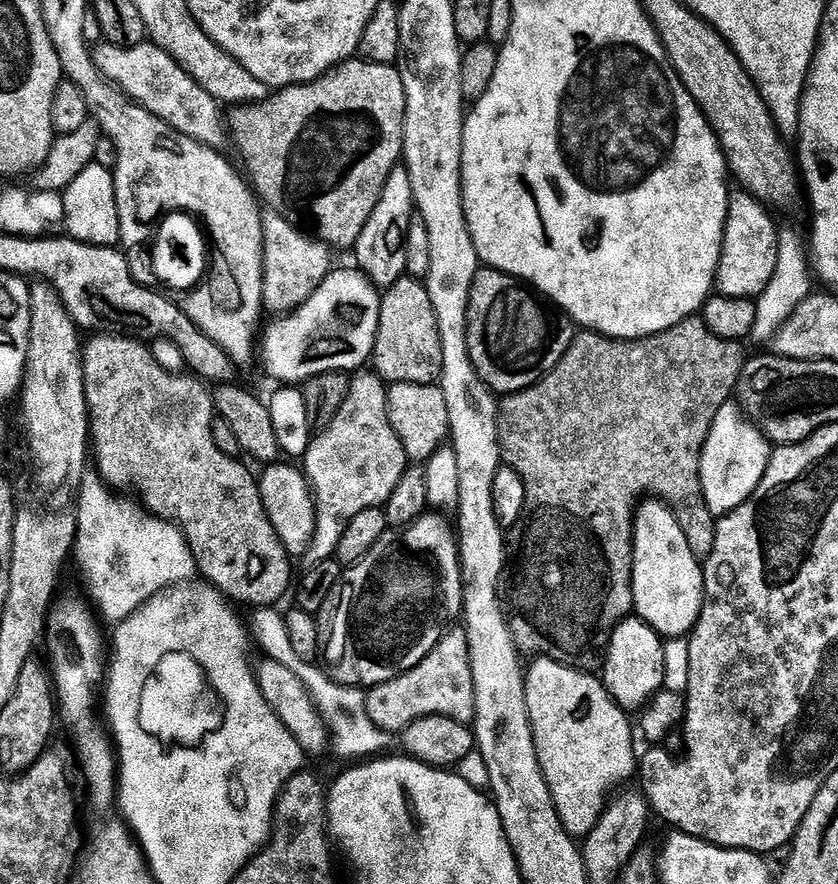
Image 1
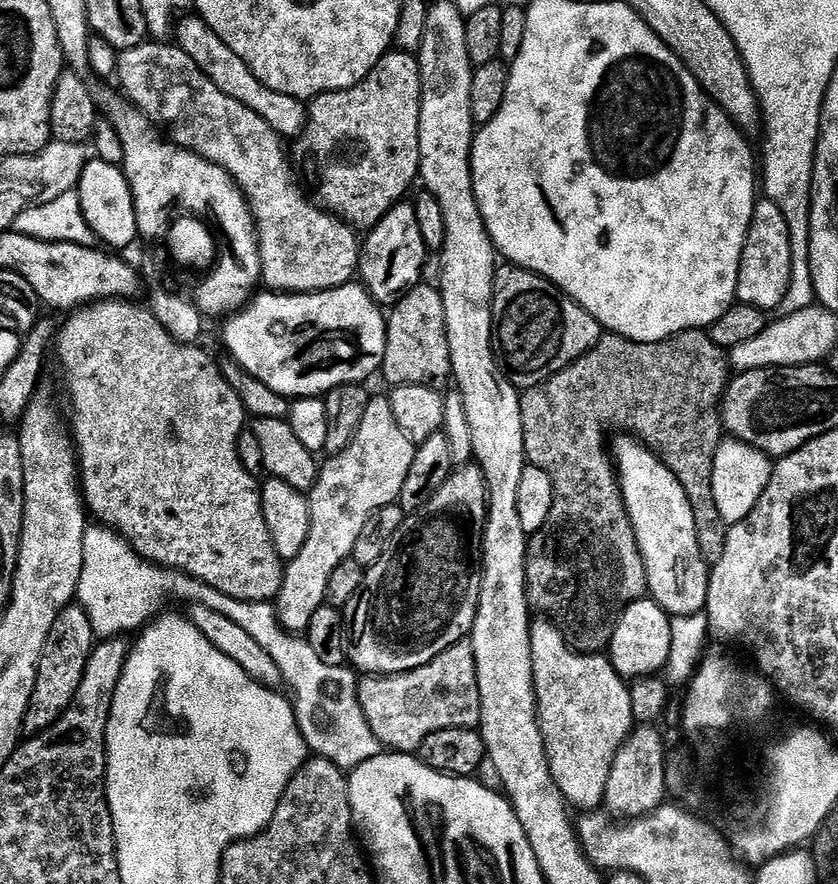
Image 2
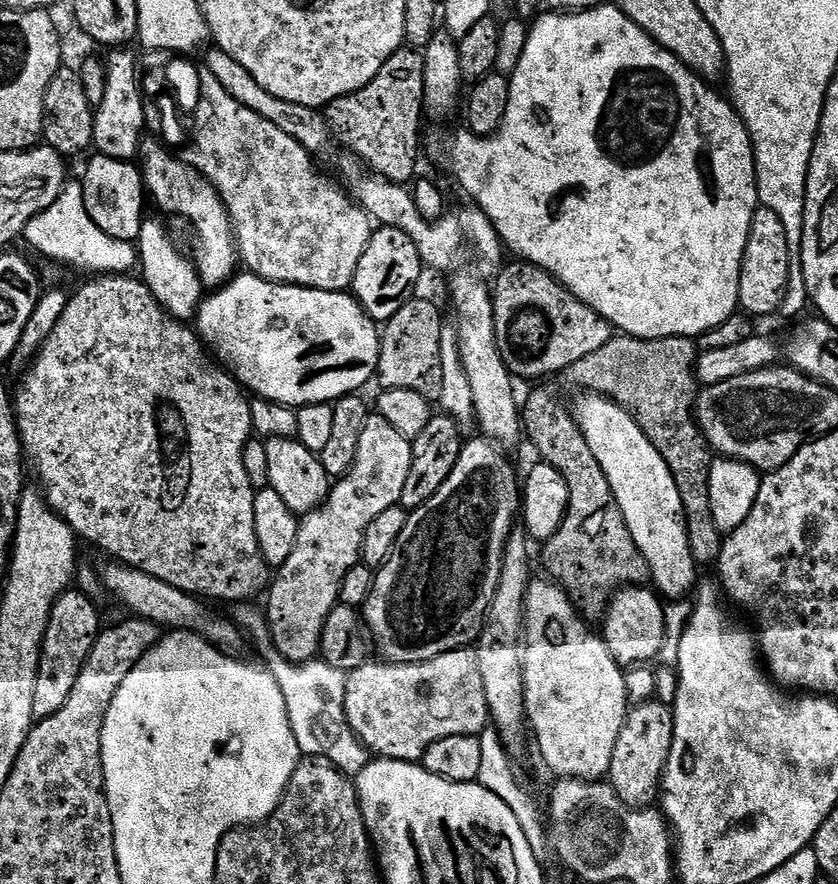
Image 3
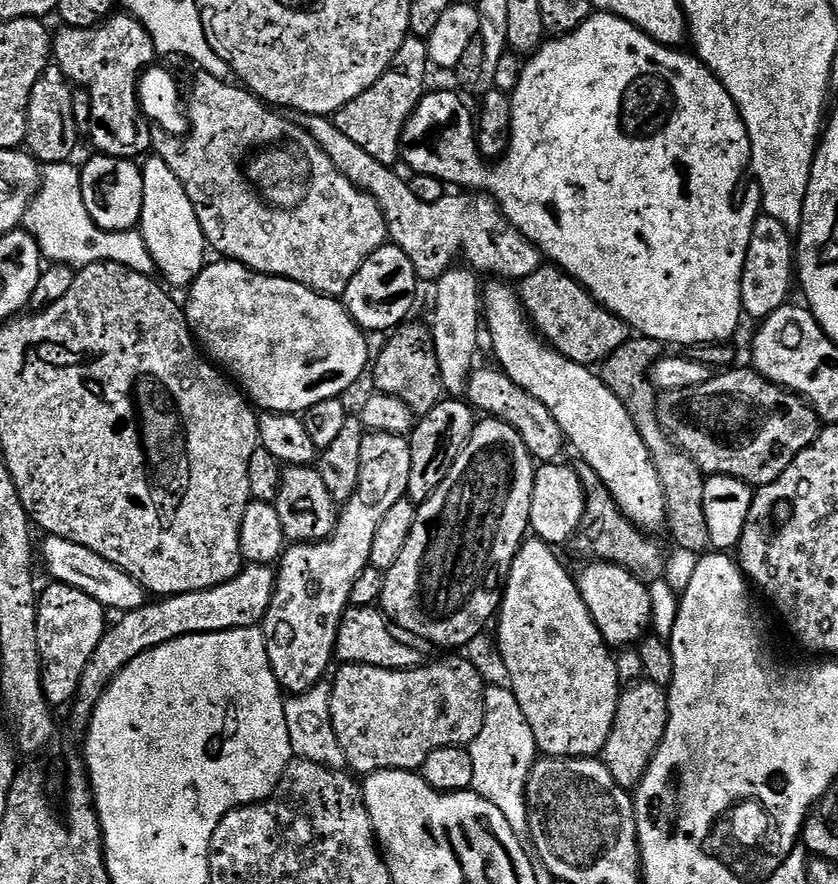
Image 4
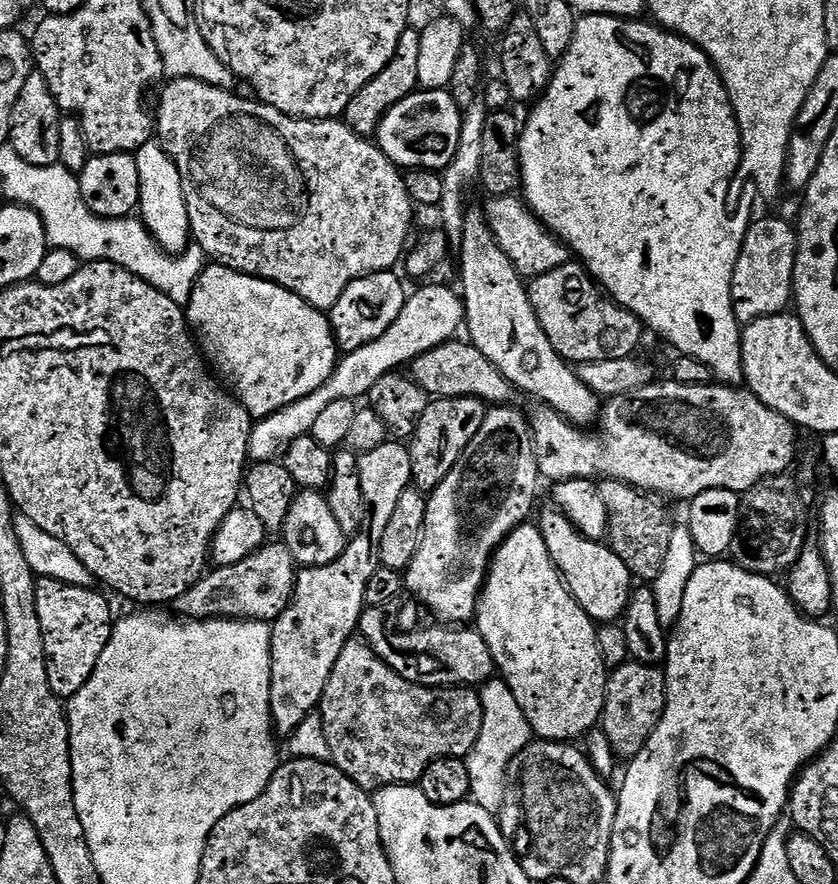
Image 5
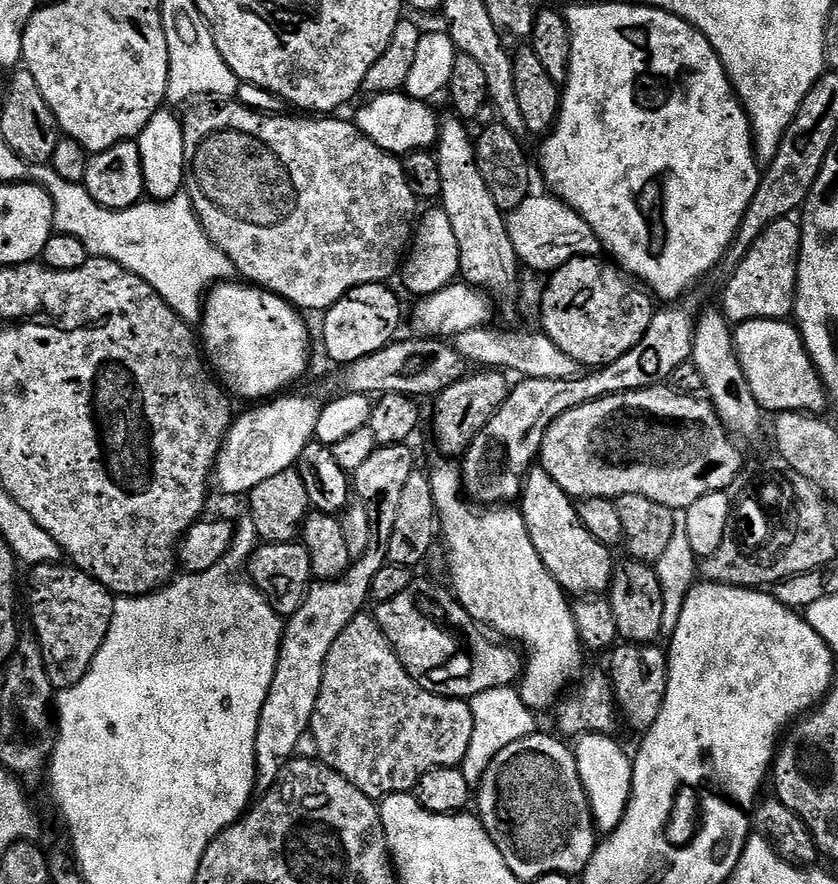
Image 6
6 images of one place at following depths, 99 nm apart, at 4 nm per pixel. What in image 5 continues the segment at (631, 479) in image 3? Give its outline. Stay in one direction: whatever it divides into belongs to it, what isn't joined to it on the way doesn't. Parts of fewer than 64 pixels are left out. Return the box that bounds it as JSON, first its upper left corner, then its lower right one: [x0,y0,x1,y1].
[458,211,602,426]

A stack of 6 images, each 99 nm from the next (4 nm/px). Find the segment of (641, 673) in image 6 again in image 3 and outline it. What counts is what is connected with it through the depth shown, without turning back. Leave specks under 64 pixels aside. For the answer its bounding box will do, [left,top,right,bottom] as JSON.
[608,700,673,808]

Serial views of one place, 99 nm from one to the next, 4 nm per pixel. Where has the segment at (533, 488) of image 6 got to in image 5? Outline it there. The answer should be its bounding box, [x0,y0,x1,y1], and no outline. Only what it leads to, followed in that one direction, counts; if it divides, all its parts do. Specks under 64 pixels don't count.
[538,507,634,622]

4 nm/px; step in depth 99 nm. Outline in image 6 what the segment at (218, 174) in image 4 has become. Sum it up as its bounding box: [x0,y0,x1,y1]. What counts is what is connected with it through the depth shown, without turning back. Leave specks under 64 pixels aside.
[192,102,418,314]

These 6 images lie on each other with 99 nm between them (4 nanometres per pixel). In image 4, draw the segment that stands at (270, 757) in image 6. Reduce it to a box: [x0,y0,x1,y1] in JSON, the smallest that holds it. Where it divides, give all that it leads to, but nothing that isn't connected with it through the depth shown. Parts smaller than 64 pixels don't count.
[262,493,380,694]

